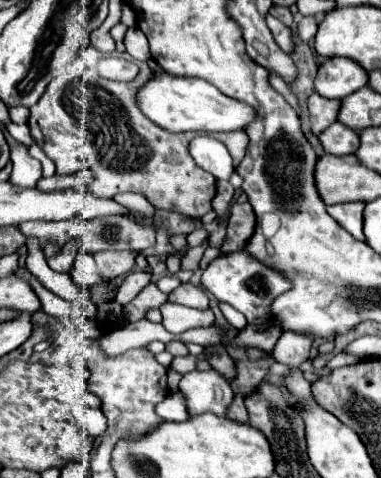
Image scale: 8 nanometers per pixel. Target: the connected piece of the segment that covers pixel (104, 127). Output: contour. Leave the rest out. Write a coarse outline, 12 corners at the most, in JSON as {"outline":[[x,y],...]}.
{"outline":[[82,51],[30,107],[58,175],[200,219],[216,179]]}

